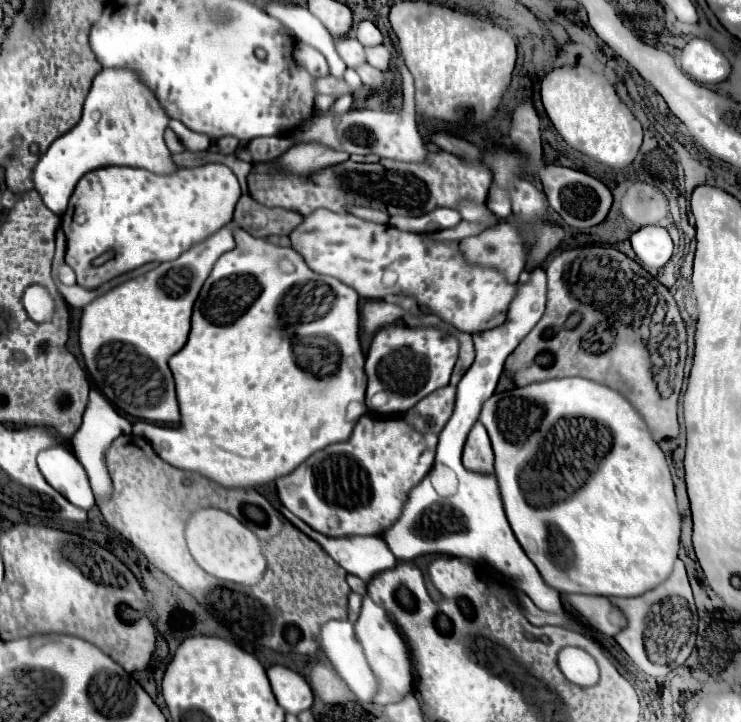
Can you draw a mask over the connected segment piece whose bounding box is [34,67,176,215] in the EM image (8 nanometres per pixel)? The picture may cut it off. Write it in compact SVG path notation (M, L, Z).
M128 67L102 69L90 87L80 123L64 137L58 137L40 157L34 169L34 185L46 207L56 215L66 211L68 199L78 179L98 167L128 165L142 167L152 173L170 173L176 169L170 151L164 143L168 113L148 85Z

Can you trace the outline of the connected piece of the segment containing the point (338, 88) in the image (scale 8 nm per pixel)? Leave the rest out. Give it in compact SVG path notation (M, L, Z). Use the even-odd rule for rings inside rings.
M332 75L316 79L316 83L314 83L314 89L316 89L318 93L336 93L338 97L340 97L340 95L346 95L346 93L352 93L352 91L350 91L350 87L346 85L346 81L332 79Z

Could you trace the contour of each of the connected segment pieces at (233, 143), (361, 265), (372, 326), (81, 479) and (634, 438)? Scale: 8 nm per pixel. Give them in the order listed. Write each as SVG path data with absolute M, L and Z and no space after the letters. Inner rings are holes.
M220 137L218 139L218 147L220 147L220 153L224 153L224 155L230 155L230 153L234 153L234 149L240 145L240 141L236 139L236 137Z
M316 209L308 217L304 217L304 221L290 233L290 241L292 241L292 249L304 257L306 265L312 271L320 275L336 277L338 281L350 285L360 297L364 299L384 299L386 295L416 297L420 307L426 307L444 323L466 333L478 333L482 329L492 329L496 325L502 325L506 321L508 307L520 287L520 283L508 283L504 273L494 267L468 263L462 257L458 243L454 241L452 243L432 241L430 237L400 231L392 225L364 221L352 213L340 215L328 209Z
M368 301L362 309L362 323L364 323L364 329L370 333L374 333L402 317L404 317L404 311L398 305L392 305L386 301Z
M64 445L50 447L38 453L38 467L44 479L70 503L82 509L94 507L94 495L84 467L78 463L72 451Z
M582 377L550 379L550 381L542 381L542 383L532 383L526 387L516 387L512 391L504 391L504 393L494 393L482 405L478 421L486 427L490 441L492 441L492 449L496 455L496 465L494 465L496 477L500 483L500 493L502 493L502 501L504 501L504 509L506 509L506 517L510 521L510 527L512 527L518 543L522 545L522 549L530 557L530 561L538 567L538 571L548 587L556 589L558 593L566 593L566 595L568 593L584 593L584 595L604 595L604 597L638 597L668 579L668 575L672 573L674 561L678 559L682 517L680 517L680 511L676 505L674 483L672 483L672 475L670 475L666 457L664 457L662 449L658 447L658 443L652 439L642 415L630 405L628 399L624 399L618 391L614 391L606 385L594 383L590 379L582 379ZM552 529L558 529L558 535L564 535L568 541L548 541L548 537L552 535Z

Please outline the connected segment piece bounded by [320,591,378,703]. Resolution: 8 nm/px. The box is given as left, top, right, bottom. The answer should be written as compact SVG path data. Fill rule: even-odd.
M350 593L350 603L348 603L348 609L350 609L350 615L348 619L342 619L342 621L328 621L324 627L322 627L322 635L320 635L320 645L326 653L326 657L330 659L330 663L334 665L334 669L338 671L338 675L346 681L346 685L352 689L352 693L360 699L360 701L366 701L370 703L376 695L376 689L378 689L378 681L376 681L376 675L372 673L366 657L364 657L364 651L362 651L362 645L358 643L356 635L354 635L354 623L360 615L360 605L362 605L362 597L358 593Z

